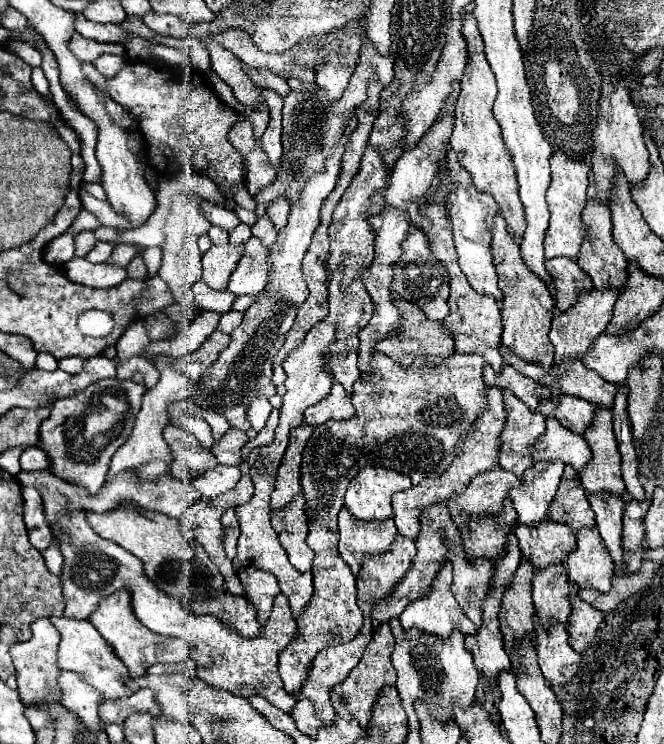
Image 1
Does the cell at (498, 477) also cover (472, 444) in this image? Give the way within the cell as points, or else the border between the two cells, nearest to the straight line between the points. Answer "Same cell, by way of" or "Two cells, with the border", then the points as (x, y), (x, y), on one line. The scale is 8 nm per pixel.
Two cells, with the border (447, 503), (451, 499), (451, 495), (459, 495), (459, 493), (464, 492), (474, 476), (488, 472), (488, 470), (498, 465)

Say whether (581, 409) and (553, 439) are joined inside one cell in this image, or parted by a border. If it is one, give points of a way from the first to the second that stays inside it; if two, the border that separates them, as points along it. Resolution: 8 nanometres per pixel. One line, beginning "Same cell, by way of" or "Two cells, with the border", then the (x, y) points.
Two cells, with the border (546, 417), (556, 418), (556, 420), (558, 420), (558, 422), (562, 426), (568, 428), (568, 430), (571, 430), (576, 434), (583, 435)

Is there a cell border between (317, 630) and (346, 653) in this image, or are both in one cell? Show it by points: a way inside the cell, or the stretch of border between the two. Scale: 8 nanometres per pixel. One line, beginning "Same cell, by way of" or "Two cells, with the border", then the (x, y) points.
Two cells, with the border (308, 674), (311, 672), (312, 662), (321, 651), (336, 644), (348, 643), (356, 637), (356, 634), (358, 634), (362, 627), (363, 617)

